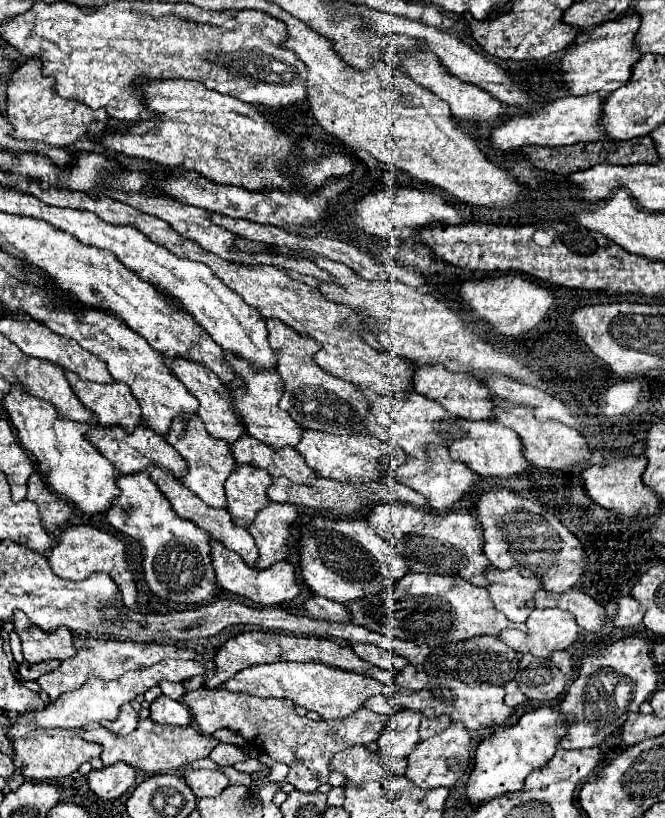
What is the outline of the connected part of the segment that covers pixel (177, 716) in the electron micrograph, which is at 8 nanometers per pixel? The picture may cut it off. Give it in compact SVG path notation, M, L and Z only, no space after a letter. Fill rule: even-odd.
M160 694L150 706L150 718L158 724L172 724L172 726L188 726L192 720L190 710L186 704L178 700L170 700L168 696Z

